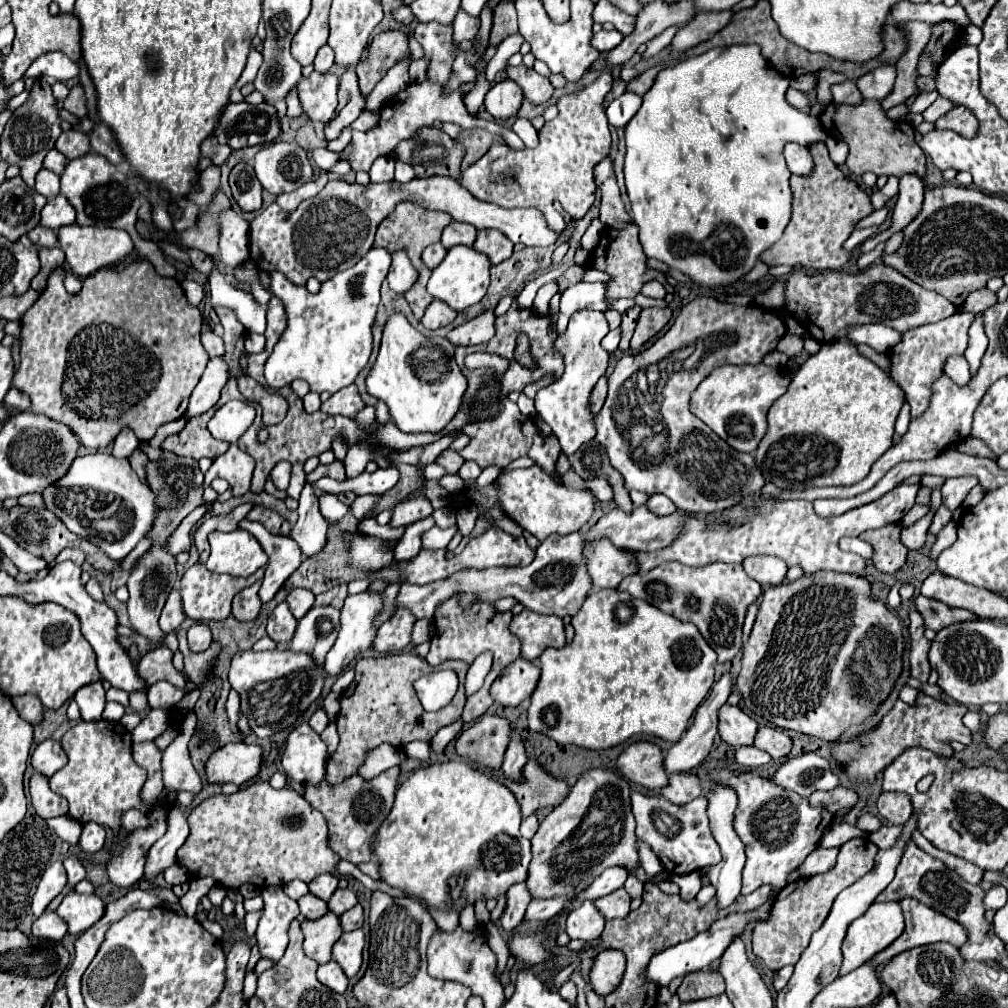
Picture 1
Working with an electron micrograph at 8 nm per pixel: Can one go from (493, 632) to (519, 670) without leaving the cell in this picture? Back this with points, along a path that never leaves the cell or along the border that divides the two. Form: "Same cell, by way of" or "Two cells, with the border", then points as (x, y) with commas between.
Two cells, with the border (495, 705), (494, 699), (490, 694), (492, 684), (505, 667), (508, 667), (521, 656)

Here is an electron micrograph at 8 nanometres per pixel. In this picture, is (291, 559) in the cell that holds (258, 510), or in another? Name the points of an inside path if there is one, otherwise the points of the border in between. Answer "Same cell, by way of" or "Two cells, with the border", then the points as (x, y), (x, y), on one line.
Two cells, with the border (247, 518), (251, 521), (260, 522), (273, 535), (290, 536)

